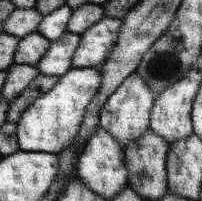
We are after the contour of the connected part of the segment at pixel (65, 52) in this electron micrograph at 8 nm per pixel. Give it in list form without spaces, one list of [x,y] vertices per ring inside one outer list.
[[[65,32],[57,40],[50,41],[45,55],[35,66],[39,75],[60,77],[71,69],[71,57],[75,53],[75,47],[79,45],[79,40],[80,35]]]

